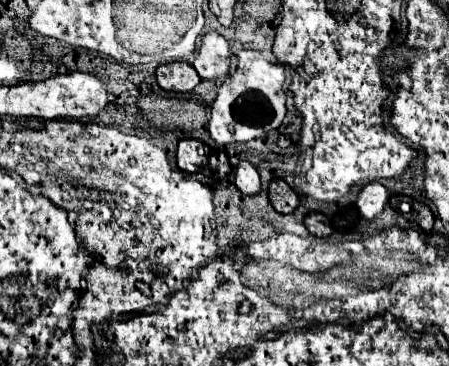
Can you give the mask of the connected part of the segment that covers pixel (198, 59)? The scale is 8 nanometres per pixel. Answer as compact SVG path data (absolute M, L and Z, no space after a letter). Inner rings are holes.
M207 32L201 40L201 46L193 60L193 66L201 78L227 76L229 66L231 66L229 42L217 32Z

